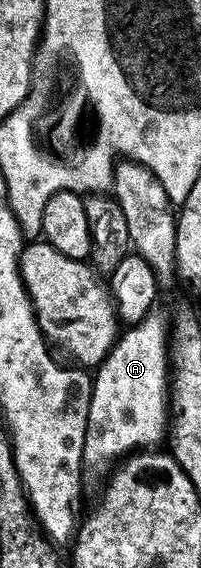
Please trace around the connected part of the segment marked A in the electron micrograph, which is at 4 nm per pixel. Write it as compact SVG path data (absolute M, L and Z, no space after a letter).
M151 311L138 324L129 326L97 366L92 380L83 466L87 470L102 469L135 451L157 446L154 444L168 433L167 318L165 321L157 311Z

